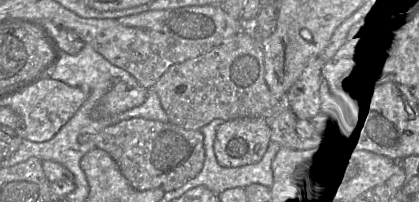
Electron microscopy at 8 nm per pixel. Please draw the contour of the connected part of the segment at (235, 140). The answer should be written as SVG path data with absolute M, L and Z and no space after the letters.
M236 118L216 129L214 153L222 167L241 167L258 163L270 142L267 119Z

